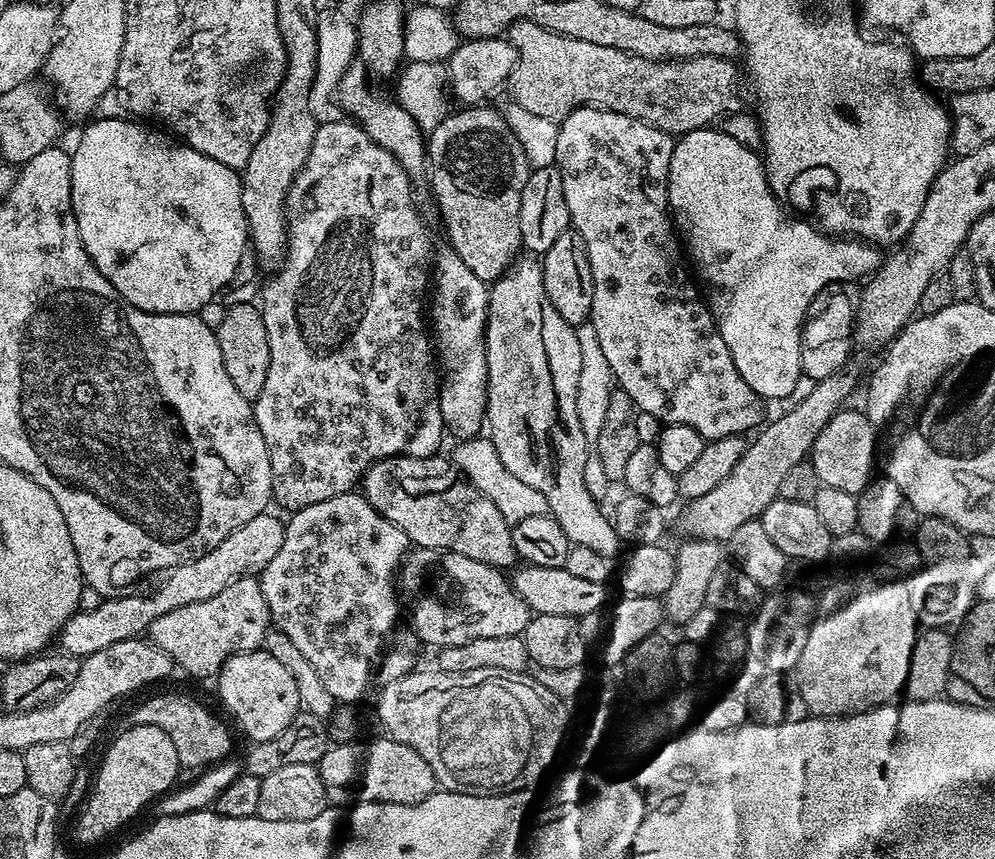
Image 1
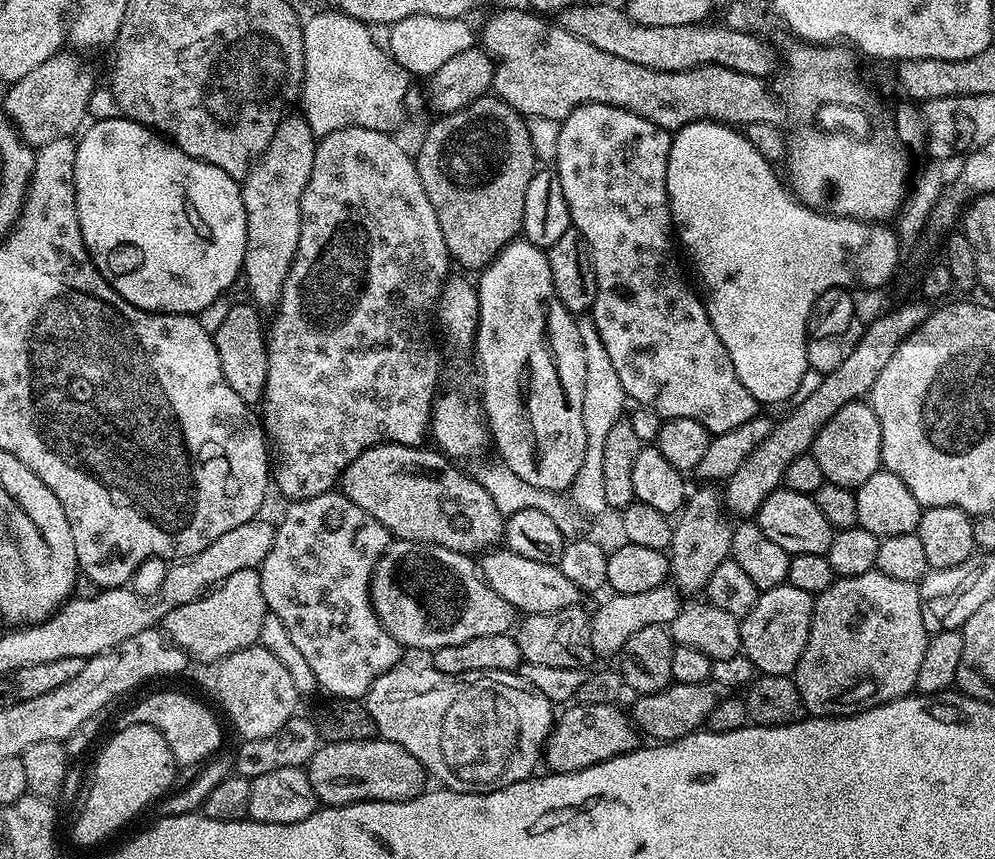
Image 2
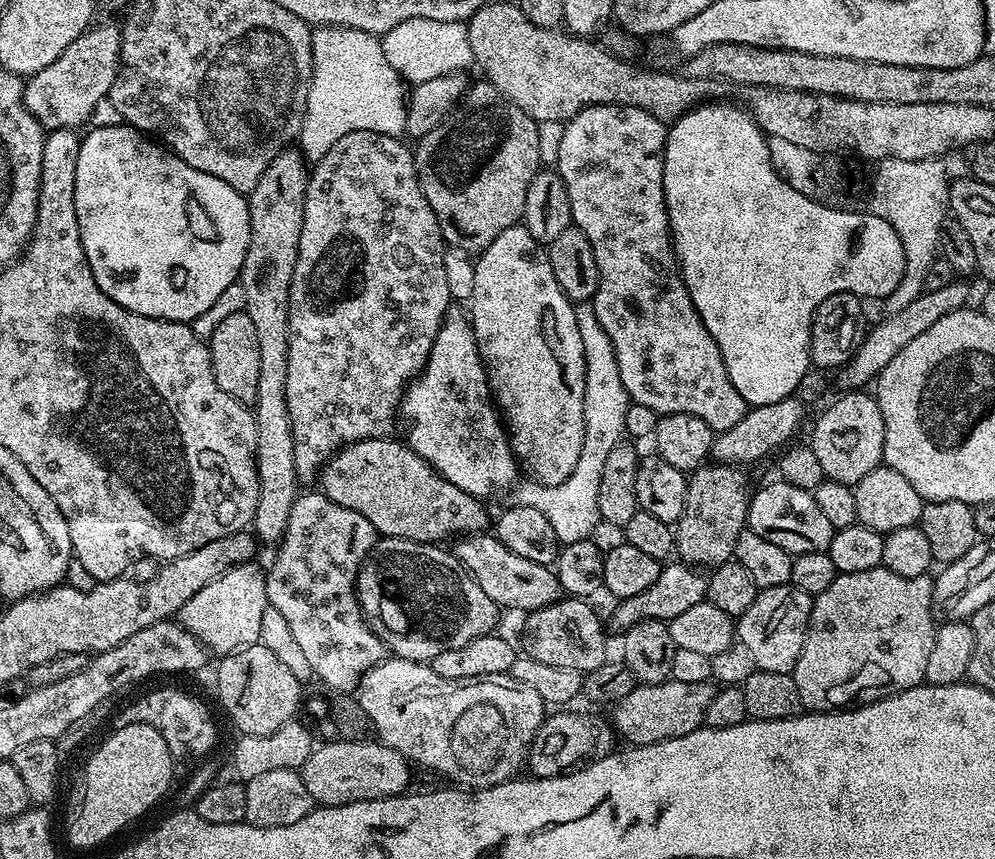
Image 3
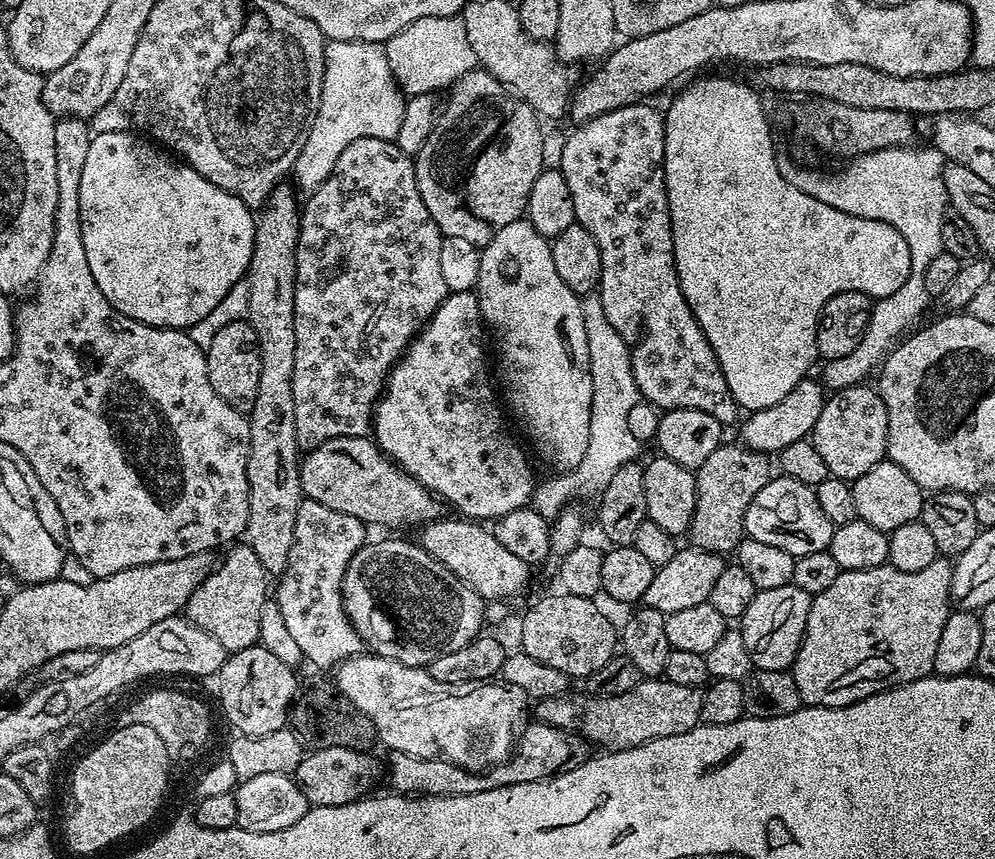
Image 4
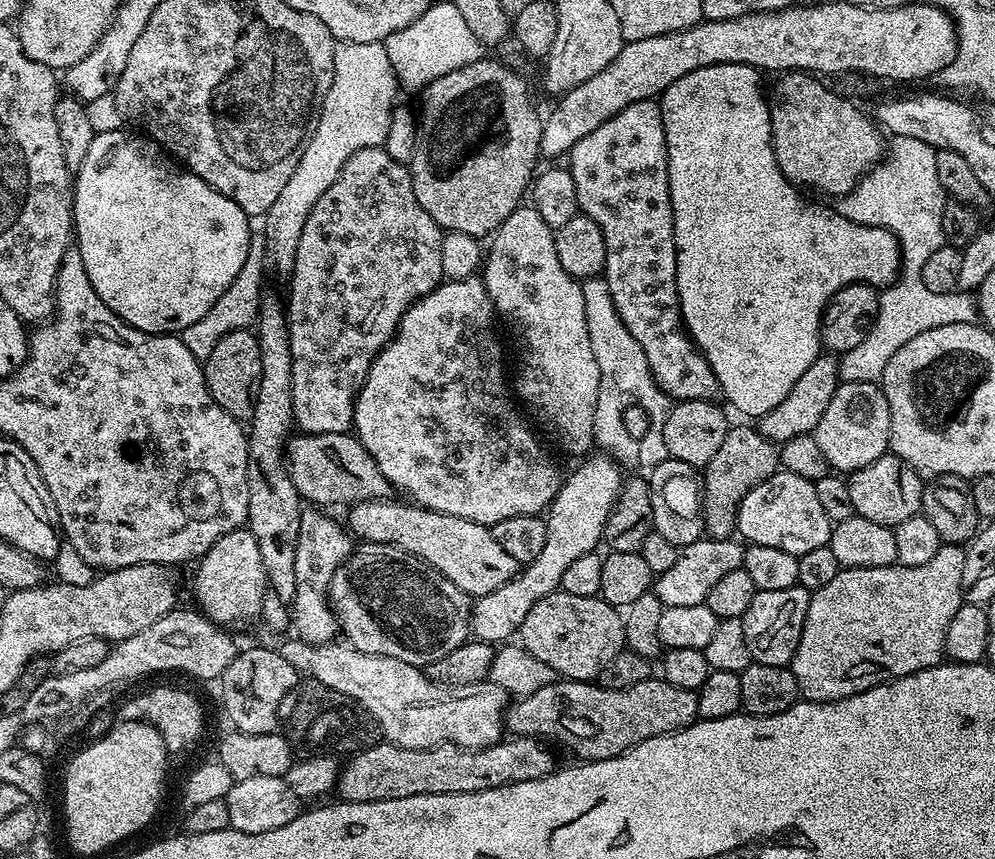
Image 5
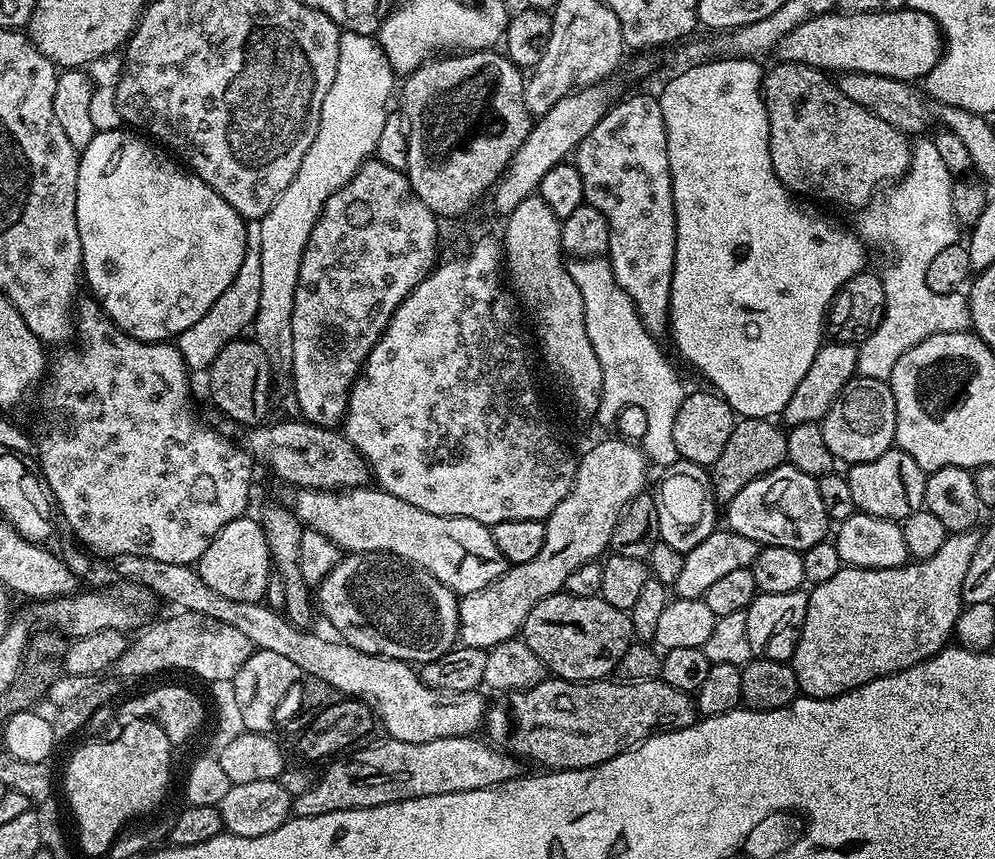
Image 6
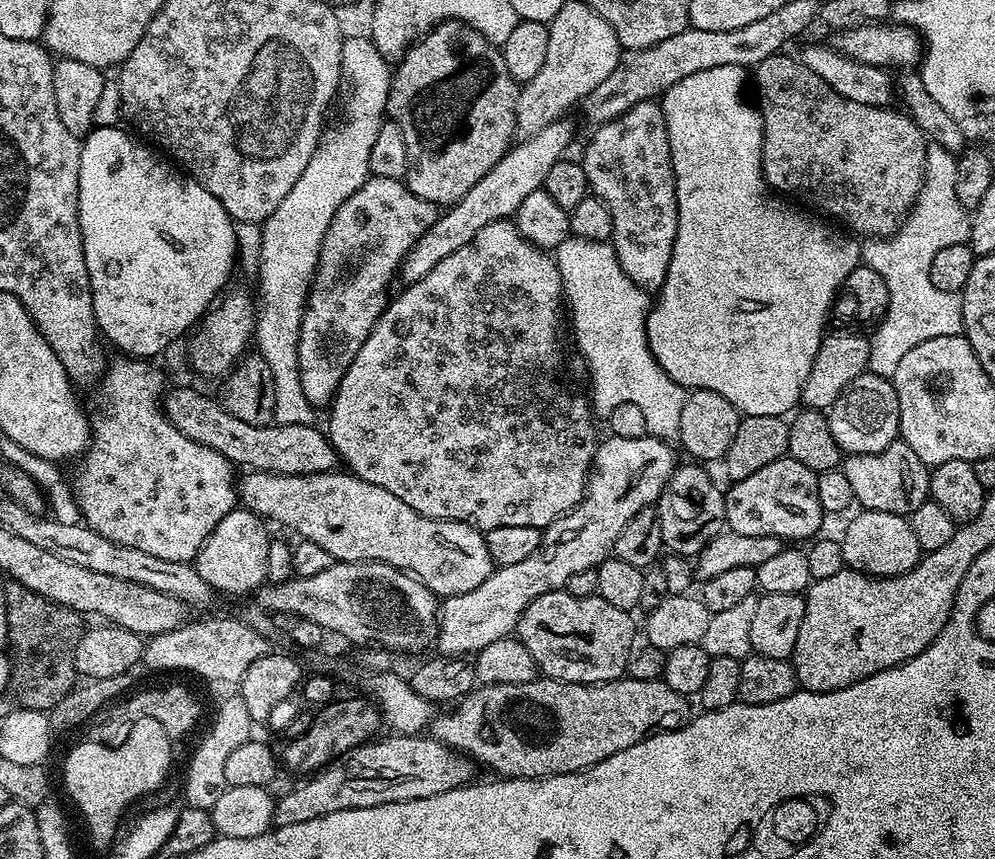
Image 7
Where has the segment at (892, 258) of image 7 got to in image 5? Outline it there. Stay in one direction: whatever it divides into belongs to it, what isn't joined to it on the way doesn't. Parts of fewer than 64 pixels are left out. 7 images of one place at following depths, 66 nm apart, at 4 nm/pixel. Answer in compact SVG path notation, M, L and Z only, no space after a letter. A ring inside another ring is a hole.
M895 137L887 145L886 155L880 163L859 180L847 196L841 196L838 200L838 211L846 218L850 218L859 224L885 228L896 235L896 241L900 244L900 258L902 271L895 284L889 284L880 292L880 305L878 314L872 323L870 334L854 346L854 350L843 353L839 357L840 378L843 382L876 382L881 379L886 370L886 362L910 342L910 338L918 338L925 330L934 330L938 326L950 326L951 324L975 324L978 320L978 300L972 294L949 294L947 296L935 296L926 290L922 282L922 266L926 266L930 254L938 250L946 243L942 230L942 210L946 203L946 193L942 182L938 182L938 162L936 161L937 149L931 148L926 142L918 142L918 138Z

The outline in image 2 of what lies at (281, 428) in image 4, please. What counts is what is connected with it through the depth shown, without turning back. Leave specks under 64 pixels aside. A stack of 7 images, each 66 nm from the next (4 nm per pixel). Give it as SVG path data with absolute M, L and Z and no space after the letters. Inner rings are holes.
M285 115L278 130L274 130L274 138L270 138L270 146L266 146L240 184L242 202L246 206L246 254L242 280L248 283L251 303L261 310L275 309L280 303L282 286L296 257L302 194L306 182L310 182L310 170L314 170L317 143L318 137L310 130L303 115Z

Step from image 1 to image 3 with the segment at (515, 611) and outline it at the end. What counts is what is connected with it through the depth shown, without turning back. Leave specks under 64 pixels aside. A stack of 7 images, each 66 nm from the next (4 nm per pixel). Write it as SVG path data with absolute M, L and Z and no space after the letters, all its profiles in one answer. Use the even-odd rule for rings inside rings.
M397 536L380 538L356 573L356 603L364 613L364 620L372 628L372 633L384 643L385 649L393 657L430 662L442 654L442 650L466 646L466 642L489 635L495 629L492 627L496 624L498 605L469 576L455 555L440 547L436 544L420 544L417 540L403 540Z

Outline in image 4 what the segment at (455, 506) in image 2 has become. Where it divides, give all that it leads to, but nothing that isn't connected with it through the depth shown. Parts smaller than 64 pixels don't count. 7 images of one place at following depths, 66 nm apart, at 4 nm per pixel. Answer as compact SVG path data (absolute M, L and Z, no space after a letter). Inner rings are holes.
M343 436L330 438L316 448L309 448L303 453L300 462L300 481L307 499L322 502L338 514L350 514L363 520L365 525L381 524L384 528L419 529L425 524L441 519L441 501L426 486L422 486L413 476L402 471L396 463L380 451L380 445L368 436Z

